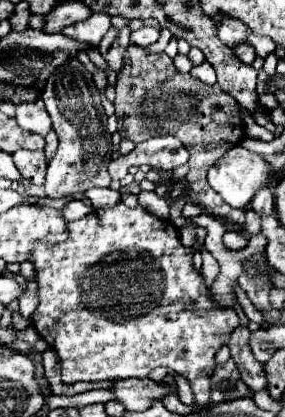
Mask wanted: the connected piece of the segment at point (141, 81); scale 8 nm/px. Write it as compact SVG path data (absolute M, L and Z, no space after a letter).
M130 44L124 54L124 66L118 72L116 80L116 116L118 116L118 132L122 138L130 138L132 142L148 140L156 134L172 134L180 138L190 150L190 176L188 176L188 200L204 206L206 214L242 226L244 210L230 208L220 194L216 194L208 182L208 168L222 158L230 150L230 146L240 144L244 138L244 122L238 112L236 100L220 90L218 86L202 86L198 78L190 74L180 74L174 68L172 58L166 52L152 54L146 48Z

